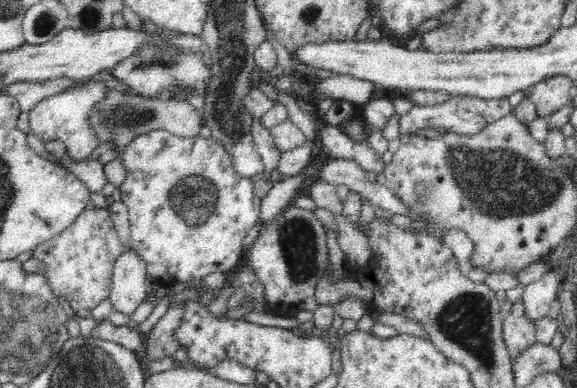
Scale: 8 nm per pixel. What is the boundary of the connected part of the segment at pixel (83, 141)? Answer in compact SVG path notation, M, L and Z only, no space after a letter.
M92 78L86 84L66 88L61 94L45 97L30 111L29 127L38 138L46 141L60 140L66 145L70 161L90 160L92 151L99 146L96 132L90 128L88 117L95 106L106 97L107 85L100 78Z

